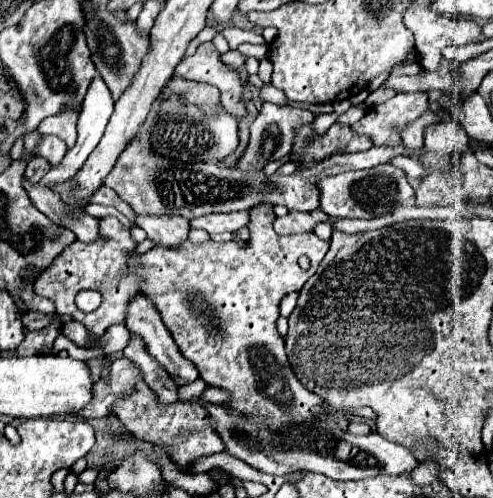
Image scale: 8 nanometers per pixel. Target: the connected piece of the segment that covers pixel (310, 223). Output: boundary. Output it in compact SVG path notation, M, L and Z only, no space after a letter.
M310 211L310 213L288 213L286 217L278 217L274 221L274 231L278 231L278 235L294 235L294 233L312 233L312 229L318 223L328 221L330 217L324 211Z

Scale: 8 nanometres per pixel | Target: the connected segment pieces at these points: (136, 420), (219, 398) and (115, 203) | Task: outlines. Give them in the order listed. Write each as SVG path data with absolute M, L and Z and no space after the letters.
M144 381L137 383L134 395L130 399L126 399L126 403L116 403L114 413L126 425L126 429L132 431L136 437L140 437L148 443L172 445L174 463L180 467L188 467L200 455L220 453L224 449L224 443L222 443L218 431L212 427L212 417L206 413L206 409L202 405L198 405L198 403L164 405L158 401L156 393L152 393Z
M208 387L199 397L194 399L202 399L206 403L221 403L229 398L229 393L224 389Z
M100 187L90 199L88 199L89 204L98 204L98 205L112 205L112 207L116 207L120 213L124 213L134 225L136 225L136 215L134 215L134 209L126 203L126 201L122 201L120 197L118 197L118 193L116 191L112 191L110 187Z

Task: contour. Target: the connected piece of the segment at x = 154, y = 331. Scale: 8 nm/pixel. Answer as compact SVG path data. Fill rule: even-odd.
M136 293L130 299L126 307L126 327L130 331L138 331L138 335L146 339L150 353L158 359L158 363L162 363L162 367L166 367L166 371L170 371L170 377L174 377L180 385L198 379L196 367L182 357L178 345L170 337L170 331L162 323L158 309L146 295Z

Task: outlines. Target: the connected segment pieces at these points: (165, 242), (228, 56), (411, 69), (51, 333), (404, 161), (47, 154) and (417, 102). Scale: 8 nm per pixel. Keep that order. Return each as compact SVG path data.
M138 215L138 227L142 227L150 241L158 247L174 249L180 247L188 239L190 223L178 215L174 217L140 217Z
M228 51L228 53L224 53L222 55L222 63L226 65L226 67L232 67L232 69L238 69L238 67L242 67L244 65L244 55L240 55L238 51Z
M418 62L407 63L401 65L400 67L394 67L391 71L391 75L400 76L400 75L416 75L421 72L422 67Z
M54 321L52 325L40 329L40 331L28 331L26 339L22 341L22 347L18 349L18 357L28 357L28 355L48 355L52 353L52 343L58 337L58 329L62 325Z
M398 155L398 157L392 157L390 163L394 167L400 167L410 177L410 181L414 181L414 179L418 179L418 175L422 175L422 167L418 167L418 161L416 159L408 159L408 157Z
M46 135L46 137L42 139L42 143L38 145L38 155L44 157L44 159L48 159L48 163L50 163L52 167L58 167L58 165L62 163L66 151L68 151L66 143L64 143L62 139L54 137L54 135Z
M398 93L386 103L372 107L356 125L352 125L352 131L370 137L376 147L396 147L402 143L402 131L428 111L428 93Z

